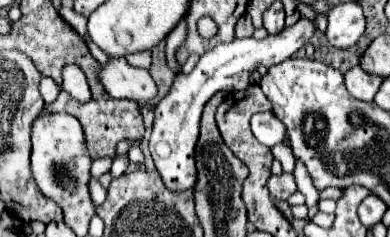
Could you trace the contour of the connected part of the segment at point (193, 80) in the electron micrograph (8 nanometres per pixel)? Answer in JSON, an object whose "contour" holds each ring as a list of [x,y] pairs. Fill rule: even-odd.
{"contour":[[[300,18],[292,28],[284,28],[274,36],[266,36],[264,40],[244,38],[234,40],[228,44],[218,44],[212,50],[203,54],[193,71],[184,76],[178,74],[168,96],[164,96],[154,112],[154,128],[150,136],[150,154],[154,158],[156,170],[162,176],[162,182],[172,192],[192,190],[196,186],[196,160],[194,148],[198,140],[198,126],[200,114],[204,104],[218,92],[218,90],[242,90],[250,84],[250,74],[258,66],[272,66],[292,58],[302,46],[310,42],[316,32],[316,20]]]}

